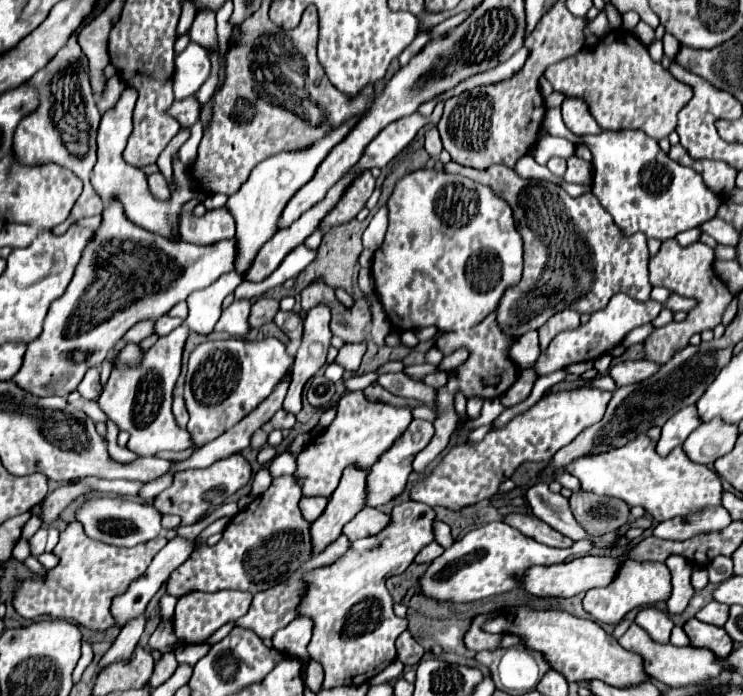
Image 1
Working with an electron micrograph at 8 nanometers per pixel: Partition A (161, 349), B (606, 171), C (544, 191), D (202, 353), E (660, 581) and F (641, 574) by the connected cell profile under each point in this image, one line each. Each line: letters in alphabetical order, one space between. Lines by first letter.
A
B
C
D
E F

